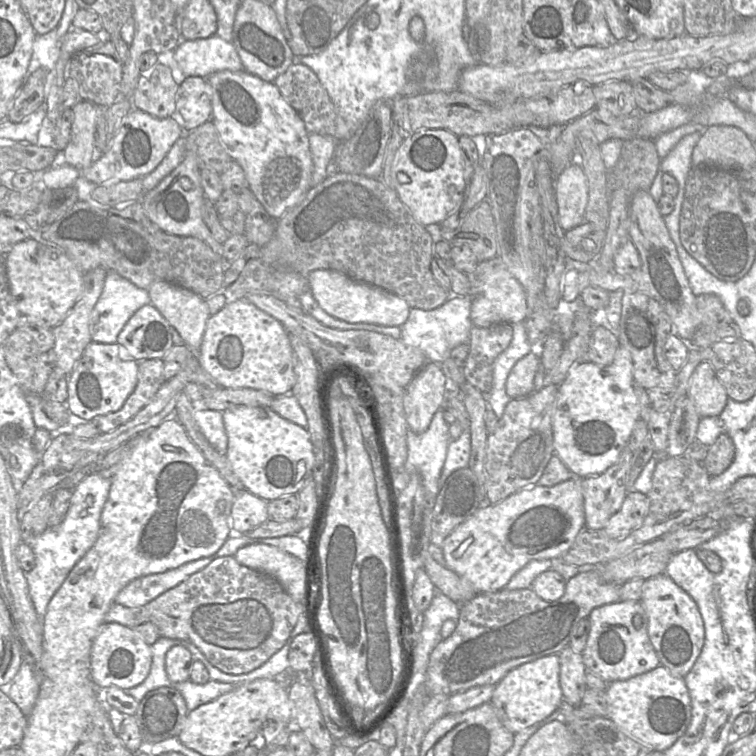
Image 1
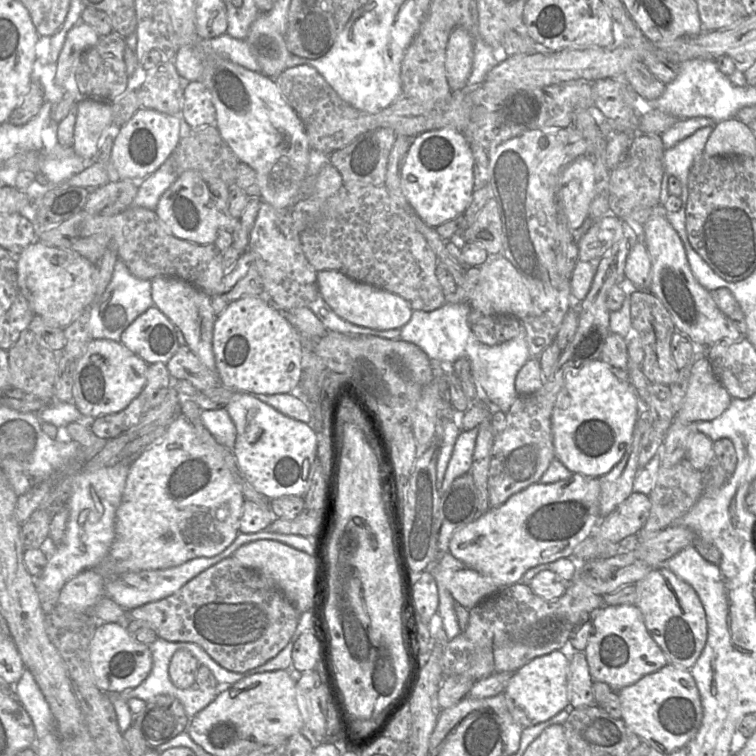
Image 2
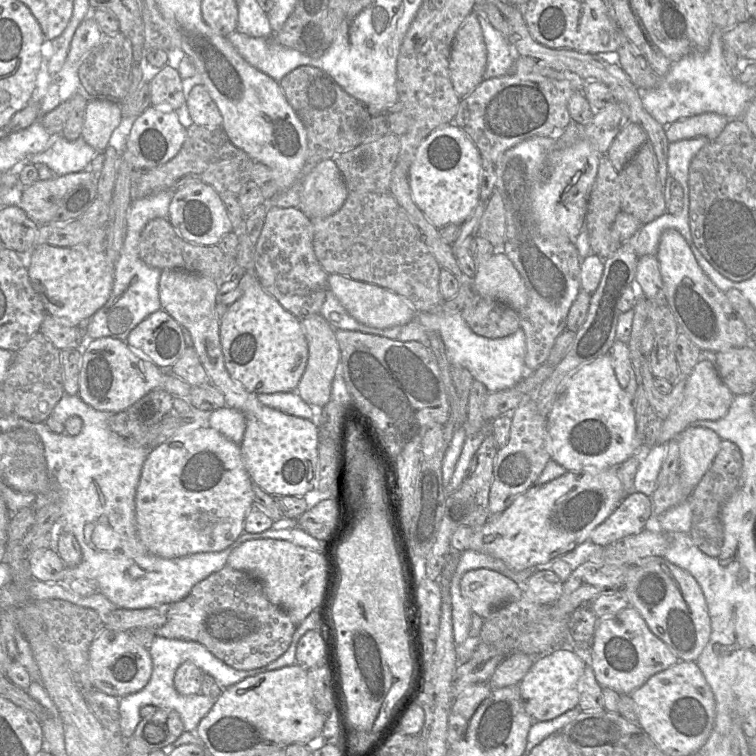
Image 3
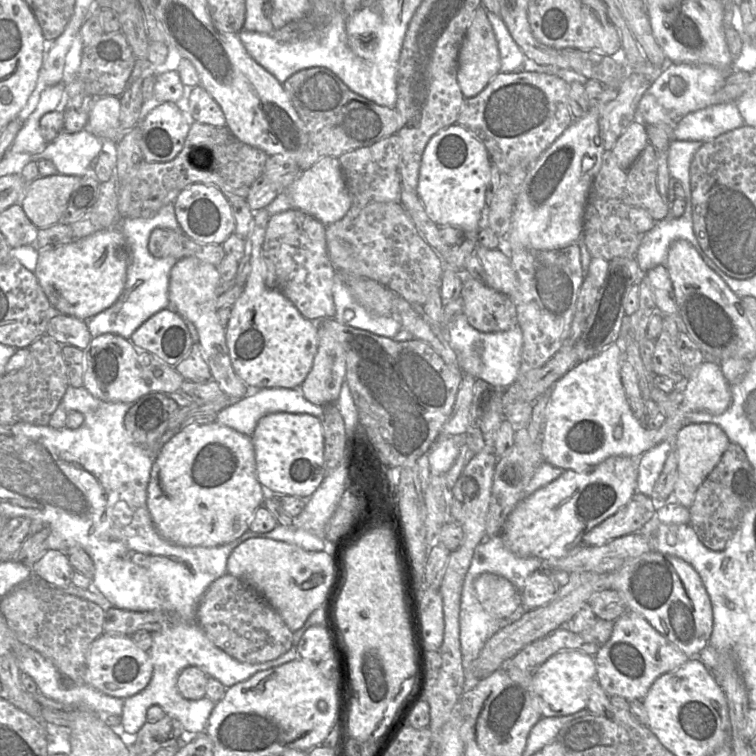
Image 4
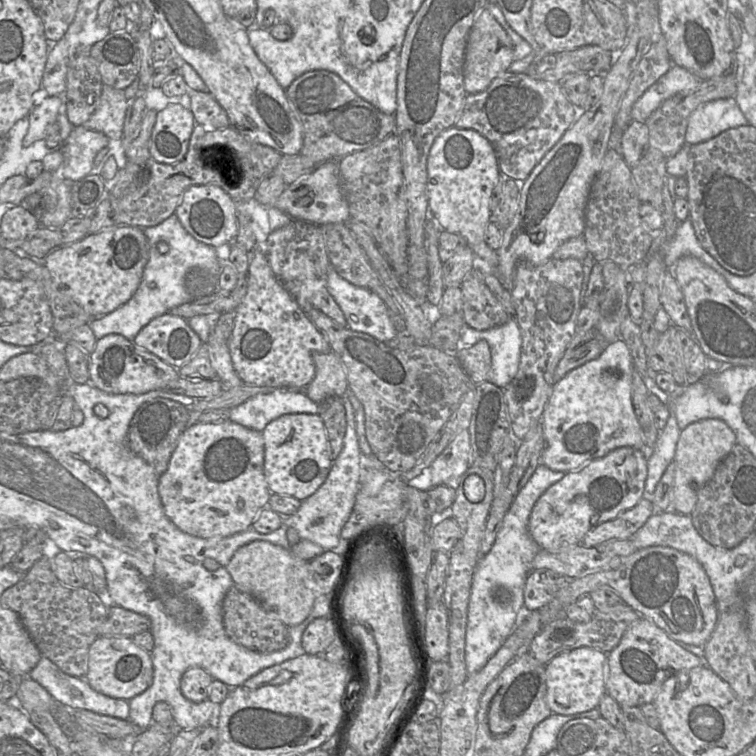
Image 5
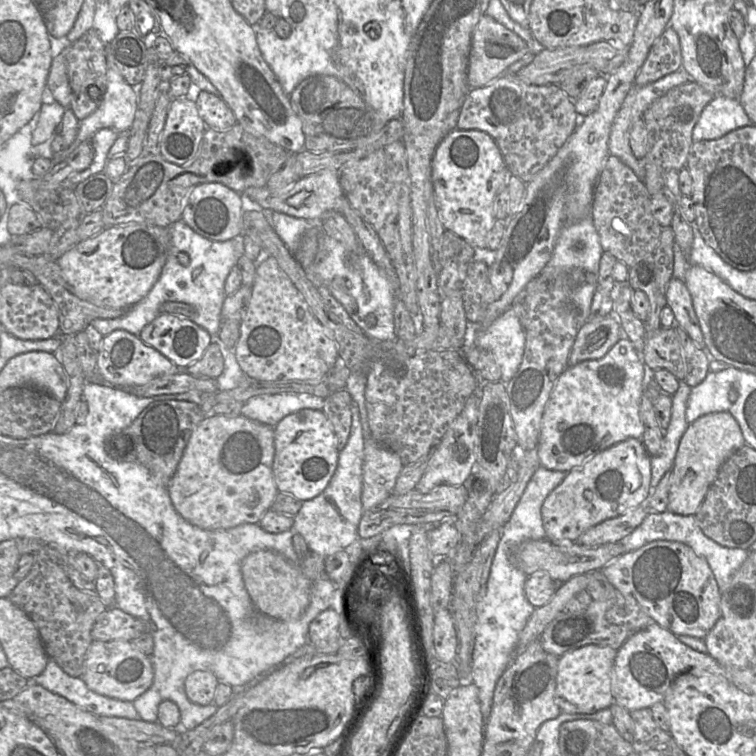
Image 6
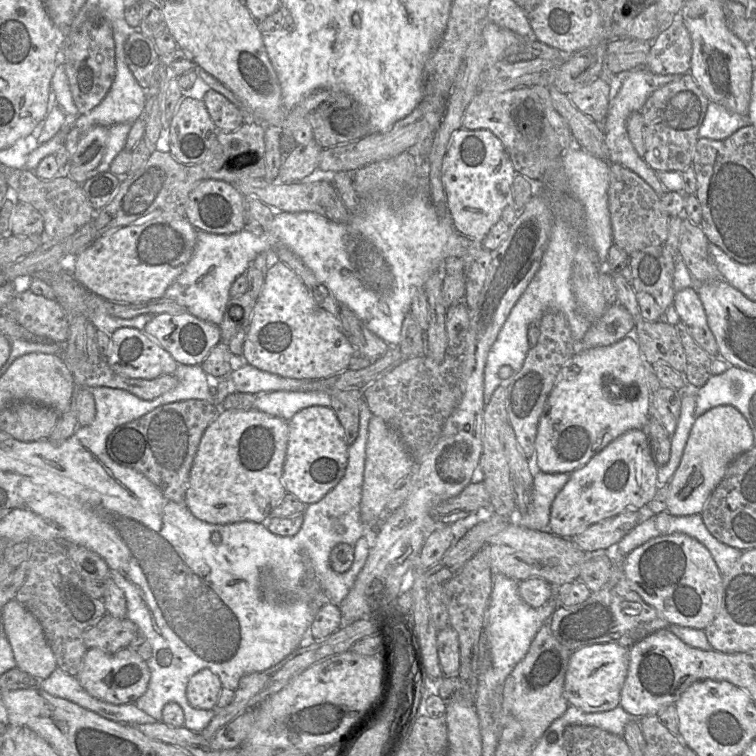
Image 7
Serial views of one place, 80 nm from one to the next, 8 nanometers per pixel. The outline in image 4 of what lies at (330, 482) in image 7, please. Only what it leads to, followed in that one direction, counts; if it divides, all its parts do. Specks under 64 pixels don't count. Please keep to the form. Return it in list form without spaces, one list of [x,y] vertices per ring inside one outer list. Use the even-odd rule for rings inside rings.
[[[270,413],[259,419],[250,437],[255,453],[256,476],[267,493],[291,495],[307,502],[326,476],[324,431],[319,417]]]

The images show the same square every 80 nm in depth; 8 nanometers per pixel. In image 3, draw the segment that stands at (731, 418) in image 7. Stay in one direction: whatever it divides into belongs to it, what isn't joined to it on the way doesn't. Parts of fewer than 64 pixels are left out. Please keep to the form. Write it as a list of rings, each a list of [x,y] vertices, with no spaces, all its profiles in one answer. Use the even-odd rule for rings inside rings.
[[[688,426],[677,438],[680,452],[679,475],[692,493],[716,457],[722,439],[711,429]]]

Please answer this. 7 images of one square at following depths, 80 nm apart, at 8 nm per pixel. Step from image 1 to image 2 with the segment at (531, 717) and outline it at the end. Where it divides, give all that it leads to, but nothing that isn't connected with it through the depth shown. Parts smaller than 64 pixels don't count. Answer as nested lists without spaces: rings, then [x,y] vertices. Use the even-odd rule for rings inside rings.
[[[556,650],[534,658],[512,673],[503,695],[513,720],[523,728],[531,727],[570,707],[567,692],[568,669],[569,658]]]

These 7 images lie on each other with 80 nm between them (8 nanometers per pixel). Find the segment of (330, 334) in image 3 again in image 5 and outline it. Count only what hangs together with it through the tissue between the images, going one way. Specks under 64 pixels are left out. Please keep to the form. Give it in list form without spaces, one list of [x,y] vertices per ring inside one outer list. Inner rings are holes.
[[[334,351],[316,354],[316,372],[313,380],[303,390],[314,402],[321,404],[330,397],[342,397],[348,389],[346,368]]]

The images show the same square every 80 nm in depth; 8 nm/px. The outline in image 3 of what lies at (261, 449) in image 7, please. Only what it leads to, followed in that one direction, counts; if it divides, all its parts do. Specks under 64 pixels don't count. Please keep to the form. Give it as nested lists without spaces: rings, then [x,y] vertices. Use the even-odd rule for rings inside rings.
[[[211,427],[179,428],[168,440],[152,449],[145,459],[135,493],[135,525],[137,535],[149,552],[163,558],[179,558],[194,553],[217,552],[229,547],[244,532],[244,520],[253,506],[253,481],[245,467],[240,444],[228,439]]]

